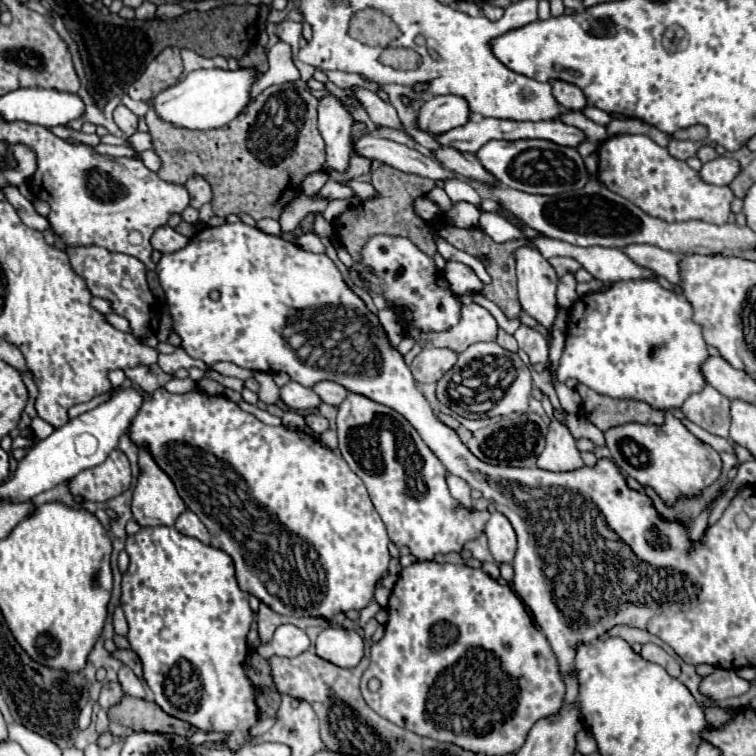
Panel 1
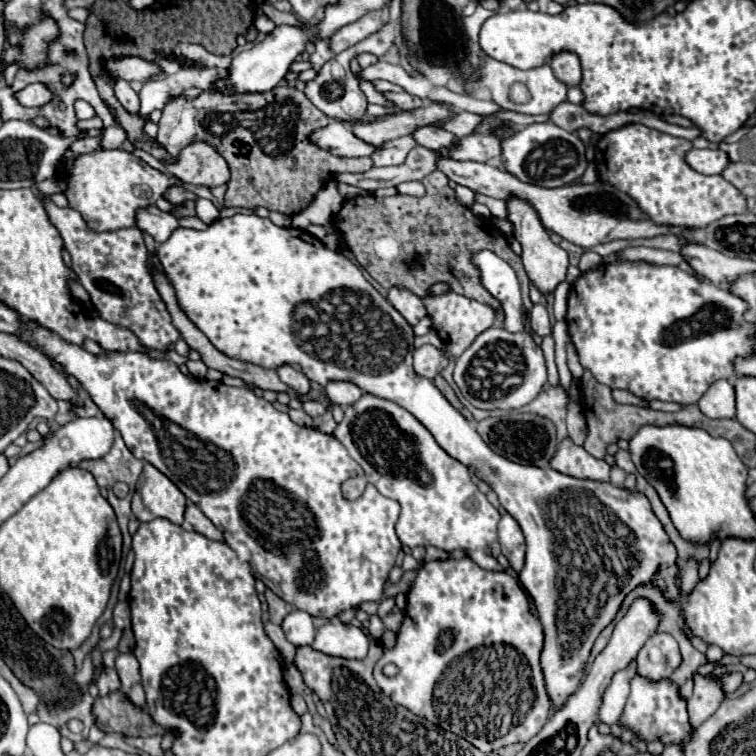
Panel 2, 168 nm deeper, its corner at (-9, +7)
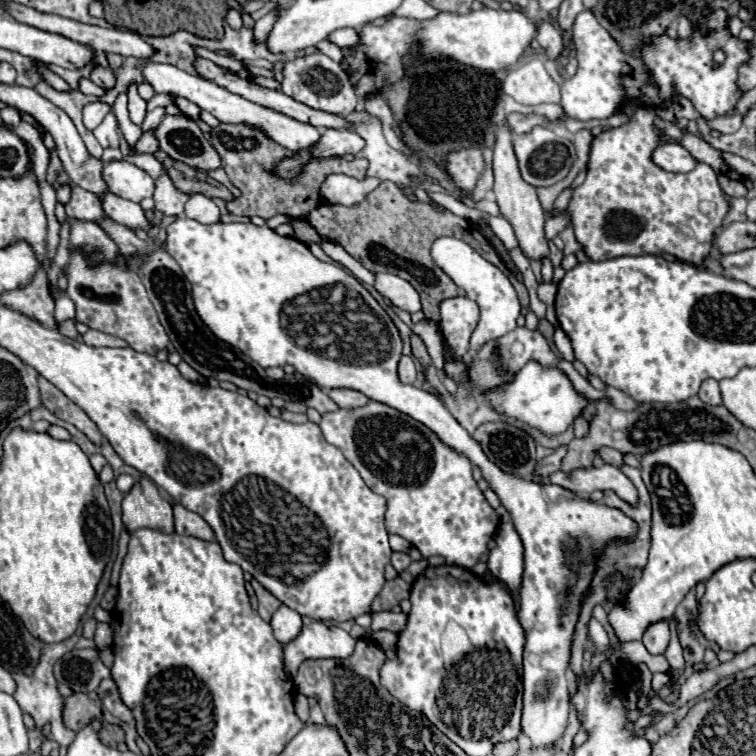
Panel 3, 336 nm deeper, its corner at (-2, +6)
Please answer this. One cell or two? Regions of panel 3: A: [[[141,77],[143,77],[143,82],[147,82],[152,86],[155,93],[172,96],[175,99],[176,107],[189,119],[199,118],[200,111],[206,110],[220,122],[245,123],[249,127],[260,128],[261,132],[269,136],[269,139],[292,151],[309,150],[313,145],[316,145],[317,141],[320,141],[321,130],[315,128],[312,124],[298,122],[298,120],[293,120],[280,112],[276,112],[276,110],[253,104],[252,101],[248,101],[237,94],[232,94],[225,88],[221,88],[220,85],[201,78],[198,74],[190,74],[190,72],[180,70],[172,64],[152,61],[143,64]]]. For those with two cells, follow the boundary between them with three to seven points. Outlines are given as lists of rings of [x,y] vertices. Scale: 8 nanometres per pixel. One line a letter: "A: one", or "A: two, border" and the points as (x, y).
A: two, border (174, 98), (182, 96), (185, 99), (191, 100), (201, 109)

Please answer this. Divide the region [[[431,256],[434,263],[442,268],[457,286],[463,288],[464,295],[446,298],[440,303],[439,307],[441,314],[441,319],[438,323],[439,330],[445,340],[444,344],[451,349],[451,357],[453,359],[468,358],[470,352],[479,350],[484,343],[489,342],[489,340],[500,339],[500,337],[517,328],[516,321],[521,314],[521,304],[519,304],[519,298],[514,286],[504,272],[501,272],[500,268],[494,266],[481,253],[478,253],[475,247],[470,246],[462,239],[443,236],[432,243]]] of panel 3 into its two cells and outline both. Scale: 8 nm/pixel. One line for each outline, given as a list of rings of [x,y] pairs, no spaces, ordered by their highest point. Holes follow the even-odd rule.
[[[451,236],[438,238],[431,247],[431,256],[454,283],[463,288],[463,293],[474,300],[480,308],[480,321],[470,337],[471,352],[479,350],[489,340],[497,340],[517,328],[517,320],[521,314],[521,304],[517,292],[504,272],[476,251],[475,247],[462,239]]]
[[[464,295],[446,298],[440,303],[439,330],[445,345],[451,349],[453,359],[468,358],[470,337],[480,321],[480,308],[474,300]]]

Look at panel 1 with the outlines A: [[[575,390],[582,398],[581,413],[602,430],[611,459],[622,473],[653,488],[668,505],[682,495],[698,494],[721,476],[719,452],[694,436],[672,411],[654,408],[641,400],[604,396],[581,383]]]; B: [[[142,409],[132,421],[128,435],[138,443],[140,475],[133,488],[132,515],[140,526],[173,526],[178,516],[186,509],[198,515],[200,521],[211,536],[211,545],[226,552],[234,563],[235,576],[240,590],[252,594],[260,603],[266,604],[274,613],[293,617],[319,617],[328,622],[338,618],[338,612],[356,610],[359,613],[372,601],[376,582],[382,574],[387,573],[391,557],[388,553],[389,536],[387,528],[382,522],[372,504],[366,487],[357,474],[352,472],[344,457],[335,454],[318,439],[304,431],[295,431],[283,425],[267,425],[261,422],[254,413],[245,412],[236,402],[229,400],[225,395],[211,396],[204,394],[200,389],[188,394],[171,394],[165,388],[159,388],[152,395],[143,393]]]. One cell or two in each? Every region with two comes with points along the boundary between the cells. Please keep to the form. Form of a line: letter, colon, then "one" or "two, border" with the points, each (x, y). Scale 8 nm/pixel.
A: two, border (666, 412), (660, 424), (627, 421), (611, 426), (603, 433)
B: two, border (140, 447), (144, 445), (149, 450), (156, 463), (173, 482), (177, 493), (187, 508)

